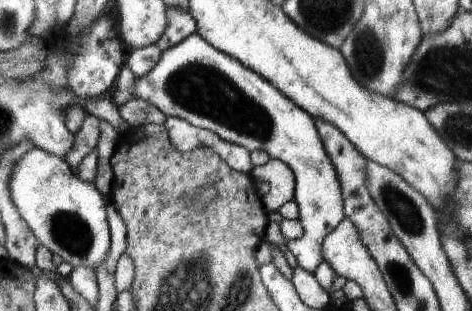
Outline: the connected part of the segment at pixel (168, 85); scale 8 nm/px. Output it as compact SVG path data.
M197 33L183 42L162 52L159 62L148 75L136 78L135 95L162 110L167 117L179 117L200 129L217 133L223 140L246 148L249 152L265 151L271 158L283 161L294 174L293 200L298 204L298 219L303 226L303 236L297 242L289 242L287 248L295 256L299 267L314 274L323 264L322 242L346 217L340 182L320 139L314 118L279 92L259 73L244 67L238 60L213 48Z

